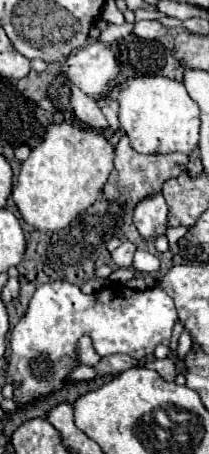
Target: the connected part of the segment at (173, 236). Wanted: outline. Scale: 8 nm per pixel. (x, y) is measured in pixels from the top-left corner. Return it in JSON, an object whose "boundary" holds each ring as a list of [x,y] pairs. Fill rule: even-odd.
{"boundary":[[[178,226],[175,228],[169,227],[167,229],[166,236],[169,241],[169,250],[173,254],[177,254],[179,252],[177,242],[186,234],[187,230],[188,228],[184,226]]]}

